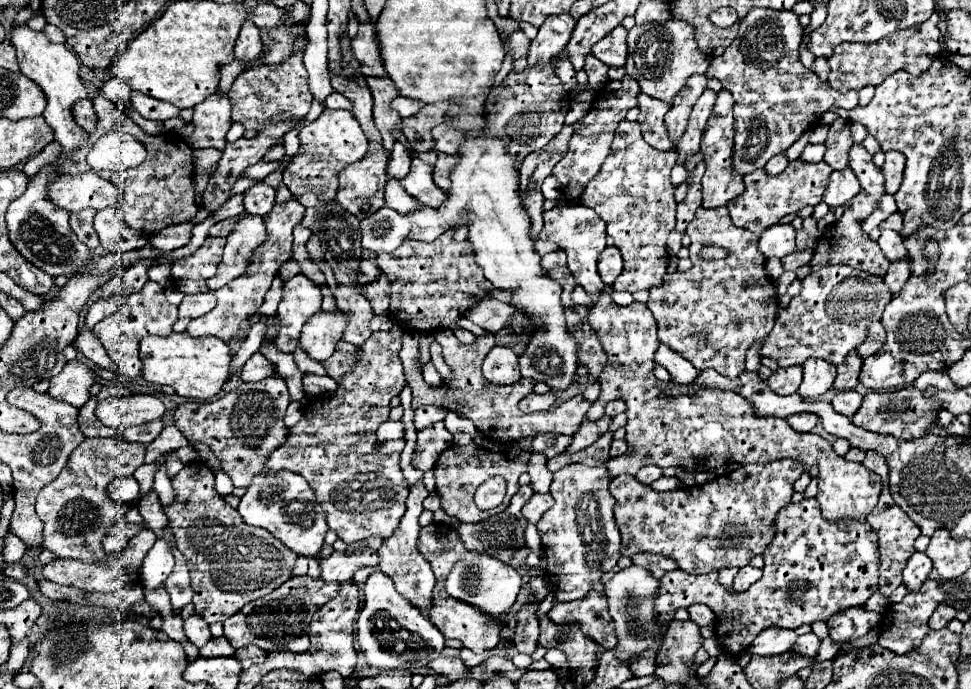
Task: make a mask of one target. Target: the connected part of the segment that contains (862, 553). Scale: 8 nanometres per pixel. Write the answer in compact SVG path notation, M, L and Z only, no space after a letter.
M812 497L812 499L802 499L798 503L788 503L786 507L782 507L774 519L774 527L776 527L776 535L772 543L766 547L766 551L762 553L764 557L762 579L752 583L752 587L744 593L732 591L732 597L720 603L720 609L716 615L716 639L720 643L720 649L728 655L738 655L746 651L752 639L764 627L776 625L776 627L796 629L804 623L810 625L814 621L828 621L838 611L864 605L868 597L878 589L878 563L880 563L878 539L866 521L828 523L826 519L822 519L820 505Z

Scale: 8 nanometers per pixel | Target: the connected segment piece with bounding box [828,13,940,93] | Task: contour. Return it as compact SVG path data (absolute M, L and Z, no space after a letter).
M932 13L932 17L926 19L922 25L896 31L894 35L888 35L876 43L840 43L838 47L834 47L834 55L828 59L832 69L828 75L828 83L840 93L848 93L850 89L858 91L866 85L878 85L900 69L912 75L924 73L940 53L938 21L940 15Z

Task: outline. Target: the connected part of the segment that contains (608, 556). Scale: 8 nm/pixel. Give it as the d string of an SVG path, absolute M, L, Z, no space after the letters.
M568 465L554 473L550 493L554 505L538 521L544 555L548 557L546 577L554 591L554 605L584 599L592 583L600 581L606 571L612 571L622 557L620 531L614 519L614 499L608 489L610 475L606 467Z

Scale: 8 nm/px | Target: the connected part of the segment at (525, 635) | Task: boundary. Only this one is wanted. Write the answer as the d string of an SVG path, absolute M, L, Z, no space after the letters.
M528 605L522 611L518 611L518 627L514 635L514 645L520 653L532 653L538 645L538 619L536 619L536 607Z

